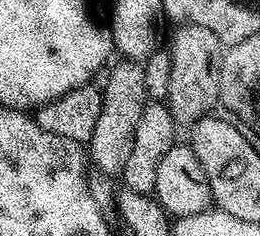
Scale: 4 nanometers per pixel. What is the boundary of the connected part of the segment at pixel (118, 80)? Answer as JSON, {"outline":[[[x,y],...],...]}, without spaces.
{"outline":[[[118,61],[114,68],[109,68],[110,76],[106,79],[106,87],[101,88],[102,108],[100,118],[96,121],[96,130],[92,133],[88,144],[88,159],[97,170],[105,175],[114,177],[124,169],[124,161],[132,153],[132,137],[136,137],[136,124],[140,122],[140,113],[146,108],[148,96],[146,94],[146,68],[138,61]]]}

